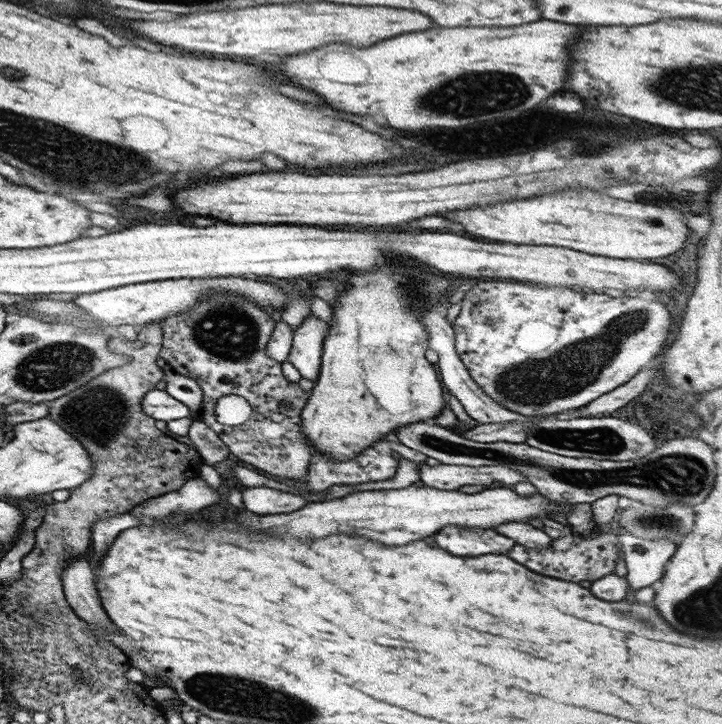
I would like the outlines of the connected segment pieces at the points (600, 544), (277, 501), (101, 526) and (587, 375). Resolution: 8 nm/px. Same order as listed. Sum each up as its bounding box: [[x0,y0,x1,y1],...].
[[506,522,622,582],[240,487,305,514],[90,511,139,562],[452,280,671,417]]

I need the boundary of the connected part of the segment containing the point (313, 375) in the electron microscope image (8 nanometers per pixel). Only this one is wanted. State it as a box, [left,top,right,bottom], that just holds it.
[287,315,328,381]

